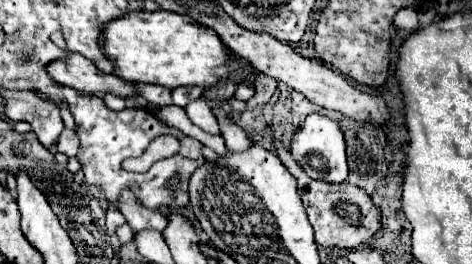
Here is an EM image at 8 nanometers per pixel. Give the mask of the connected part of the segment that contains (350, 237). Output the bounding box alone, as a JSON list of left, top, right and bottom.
[278,144,380,248]

